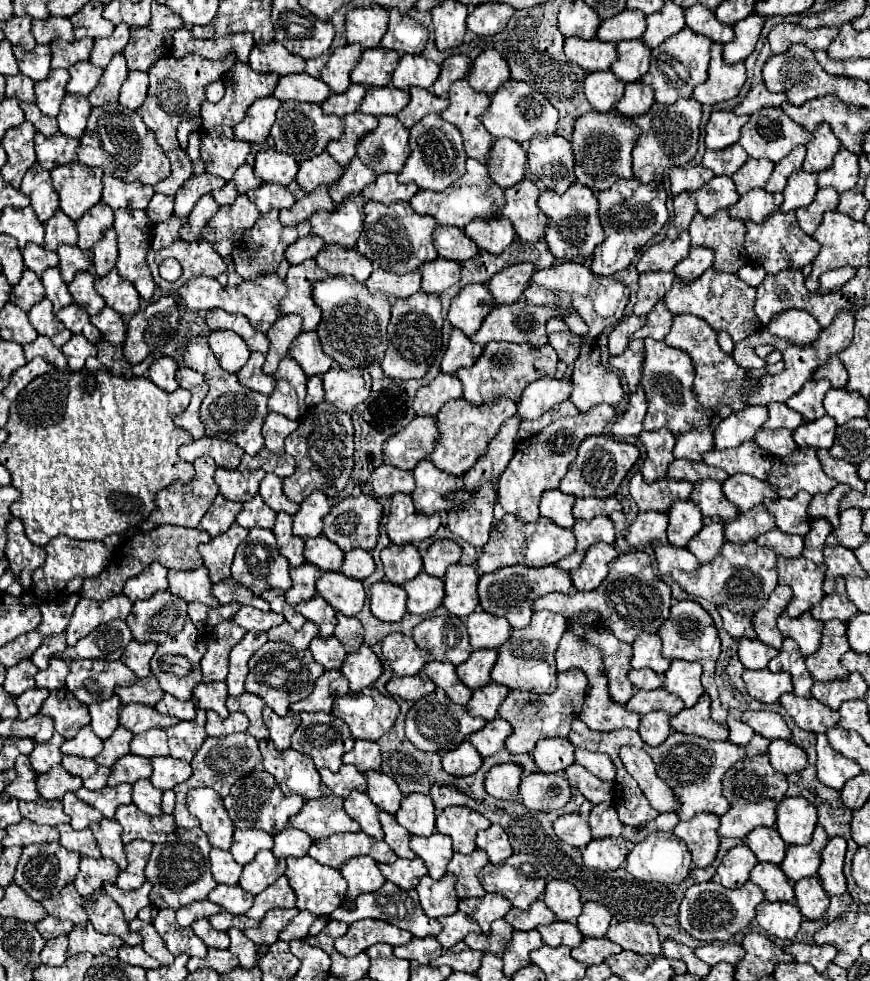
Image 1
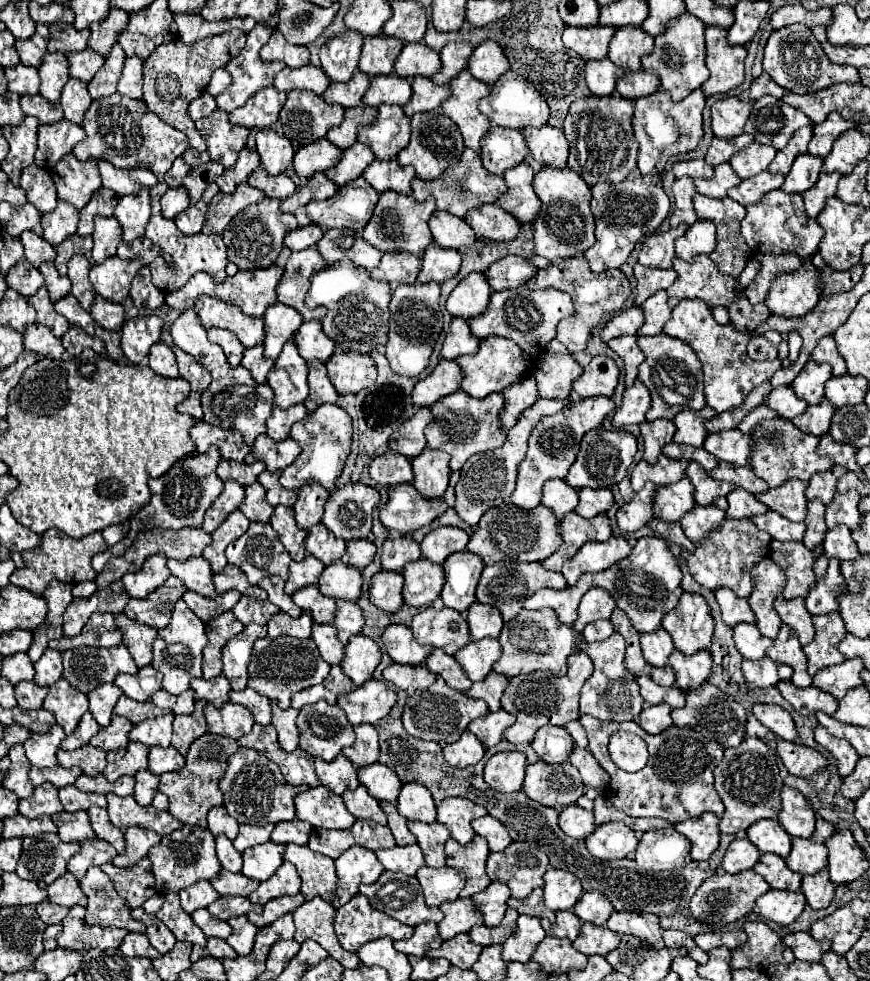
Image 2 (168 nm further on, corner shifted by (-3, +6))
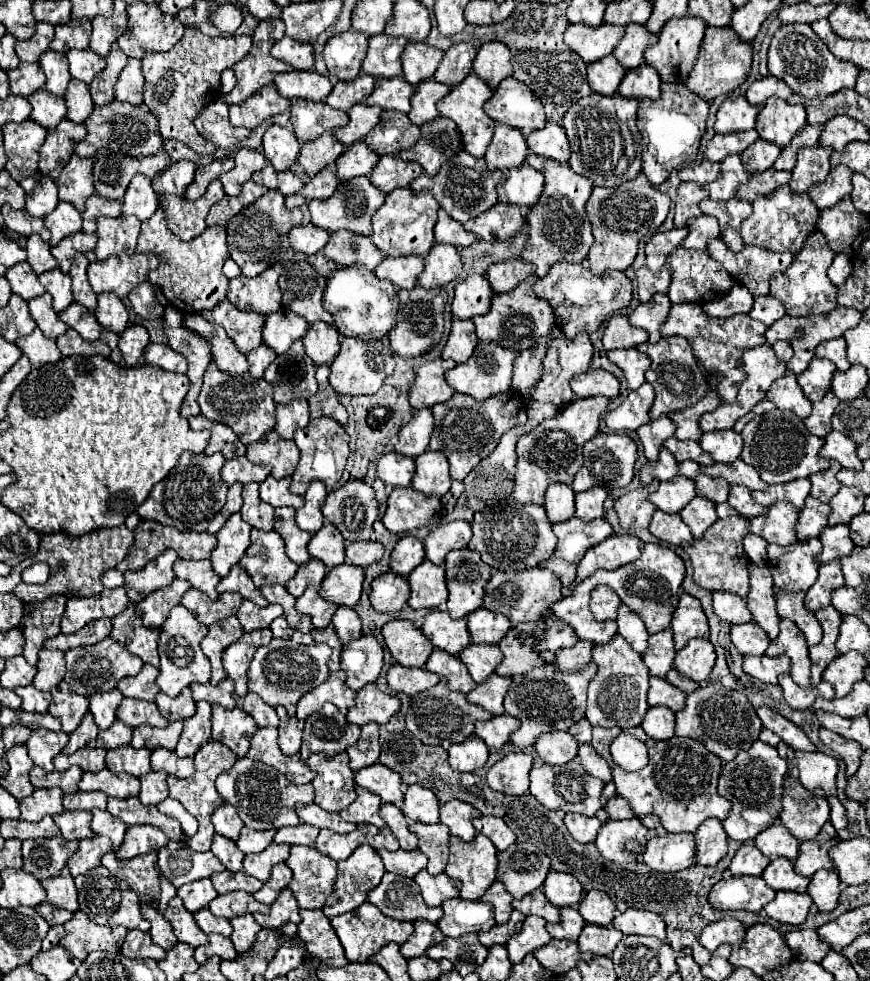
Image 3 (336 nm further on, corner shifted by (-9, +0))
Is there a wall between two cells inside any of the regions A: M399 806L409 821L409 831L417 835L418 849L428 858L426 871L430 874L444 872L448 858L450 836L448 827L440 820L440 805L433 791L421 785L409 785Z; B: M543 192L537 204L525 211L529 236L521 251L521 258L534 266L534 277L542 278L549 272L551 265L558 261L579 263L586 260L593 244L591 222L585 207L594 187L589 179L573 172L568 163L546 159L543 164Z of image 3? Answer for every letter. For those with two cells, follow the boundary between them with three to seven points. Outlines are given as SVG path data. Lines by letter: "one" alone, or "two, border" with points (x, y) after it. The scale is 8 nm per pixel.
A: two, border (440, 821), (433, 823), (409, 822)
B: one

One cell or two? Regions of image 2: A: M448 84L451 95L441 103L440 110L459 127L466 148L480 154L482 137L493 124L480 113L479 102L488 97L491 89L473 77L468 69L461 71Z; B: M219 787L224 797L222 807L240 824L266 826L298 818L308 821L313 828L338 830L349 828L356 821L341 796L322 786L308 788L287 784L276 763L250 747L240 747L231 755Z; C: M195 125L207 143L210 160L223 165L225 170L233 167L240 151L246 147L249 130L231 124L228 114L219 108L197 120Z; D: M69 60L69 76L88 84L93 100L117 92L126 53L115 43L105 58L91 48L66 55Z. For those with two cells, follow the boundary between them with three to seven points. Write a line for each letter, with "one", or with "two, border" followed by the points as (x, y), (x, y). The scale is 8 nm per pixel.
A: one
B: two, border (305, 787), (293, 800), (296, 817)
C: one
D: two, border (105, 58), (97, 71), (88, 84)

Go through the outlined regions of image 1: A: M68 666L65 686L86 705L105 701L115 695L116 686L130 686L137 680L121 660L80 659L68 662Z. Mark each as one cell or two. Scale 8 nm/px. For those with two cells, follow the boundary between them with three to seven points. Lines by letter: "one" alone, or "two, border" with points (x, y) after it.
A: one

